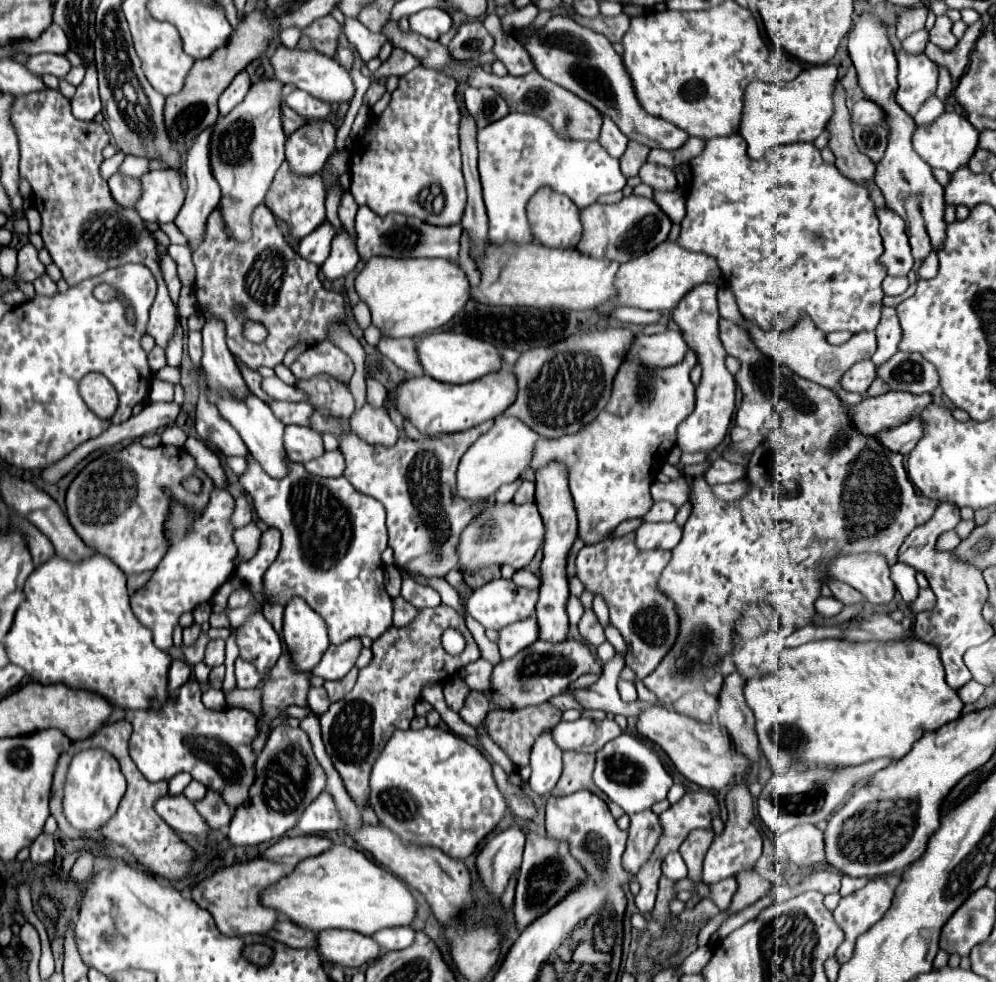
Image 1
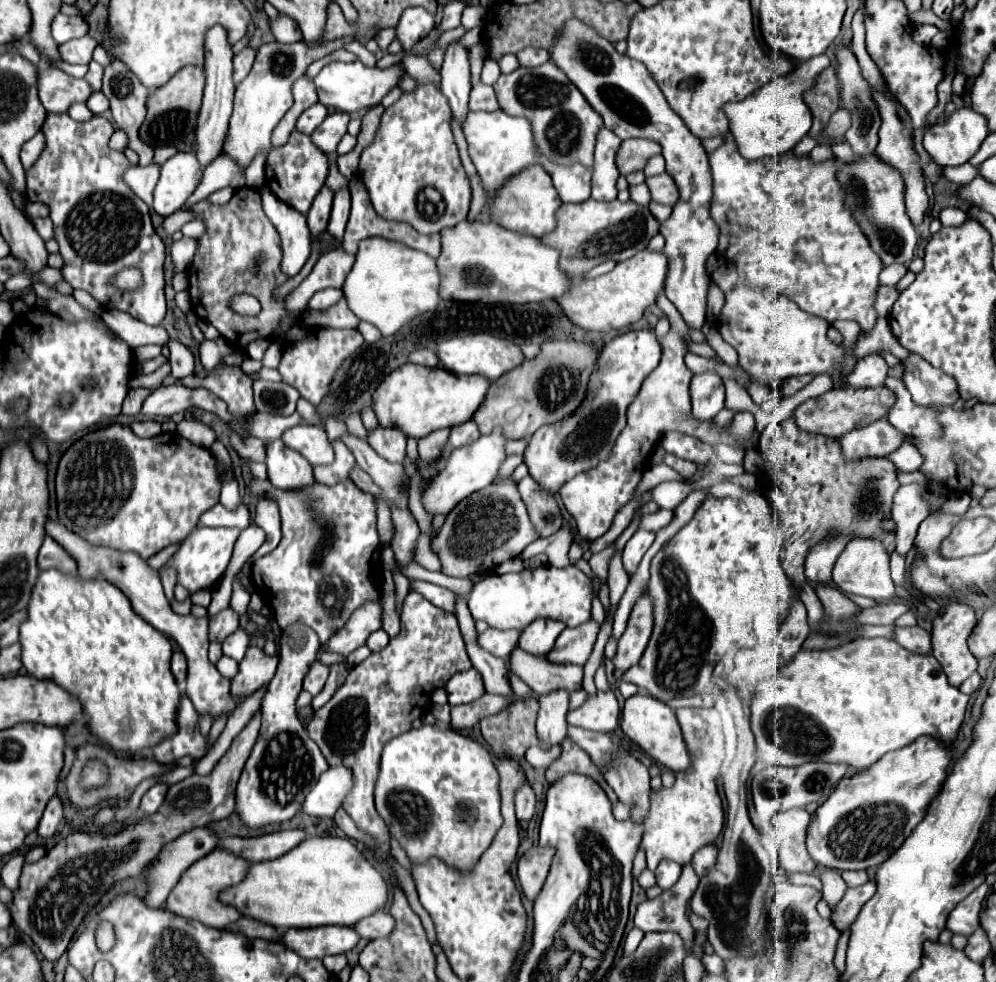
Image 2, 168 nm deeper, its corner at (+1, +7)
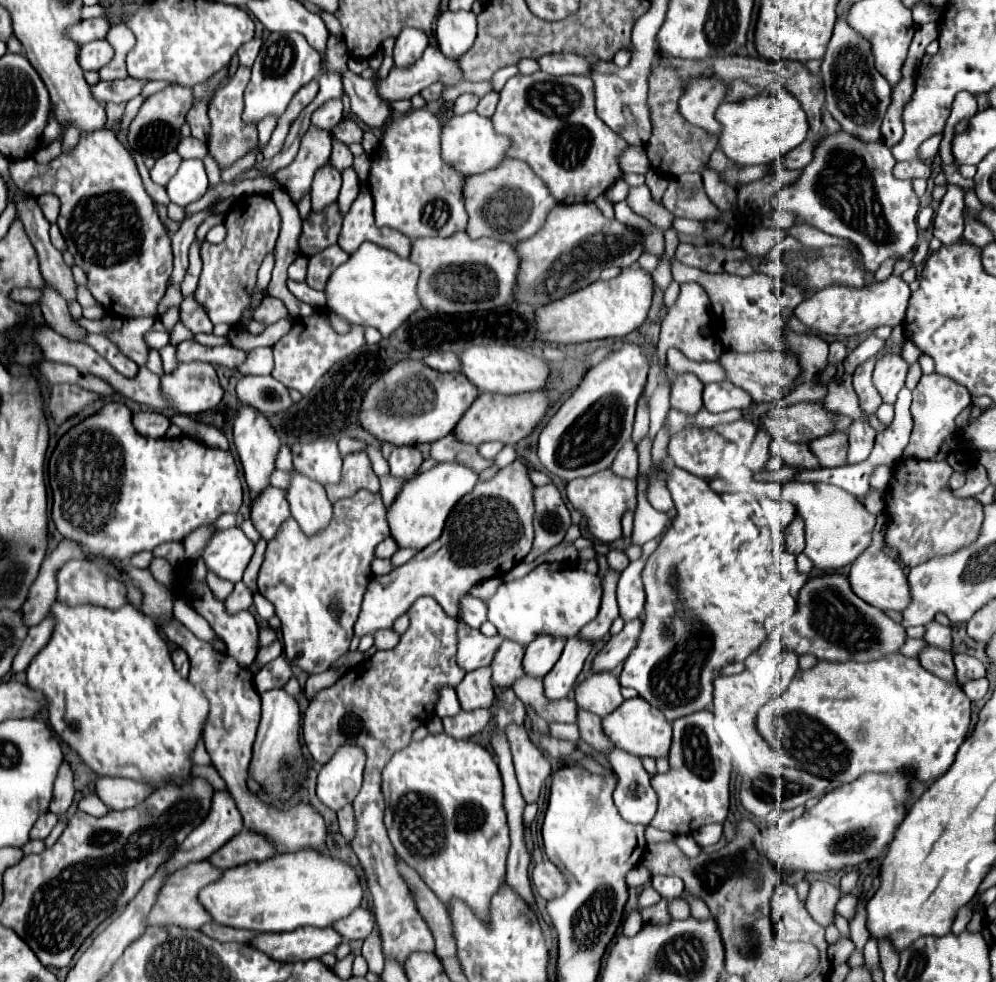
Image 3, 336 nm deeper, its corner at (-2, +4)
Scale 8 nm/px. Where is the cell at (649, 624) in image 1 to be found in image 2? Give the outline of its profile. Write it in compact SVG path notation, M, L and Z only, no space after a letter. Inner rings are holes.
M644 593L636 605L632 607L626 631L618 639L618 649L612 659L618 671L626 671L636 665L648 645L648 637L652 635L652 601L648 593Z

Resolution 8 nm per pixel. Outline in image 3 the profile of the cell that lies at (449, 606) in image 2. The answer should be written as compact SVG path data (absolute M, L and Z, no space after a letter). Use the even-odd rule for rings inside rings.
M463 594L459 600L459 618L473 626L479 628L485 620L487 620L487 606L483 600L471 596L471 594Z

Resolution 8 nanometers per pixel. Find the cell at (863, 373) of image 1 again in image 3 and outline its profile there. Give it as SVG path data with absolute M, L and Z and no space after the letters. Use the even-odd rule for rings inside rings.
M889 354L883 356L877 364L875 364L875 372L873 372L873 384L877 388L877 392L881 394L883 402L887 404L895 404L899 390L903 388L905 382L905 374L907 374L907 364L901 356Z

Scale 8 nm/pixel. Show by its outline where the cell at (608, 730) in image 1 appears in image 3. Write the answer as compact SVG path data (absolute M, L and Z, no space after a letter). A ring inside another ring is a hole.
M599 672L575 688L575 700L581 710L605 718L623 704L619 680L609 672Z

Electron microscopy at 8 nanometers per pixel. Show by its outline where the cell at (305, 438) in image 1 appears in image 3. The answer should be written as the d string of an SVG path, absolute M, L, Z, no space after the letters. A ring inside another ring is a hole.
M313 440L307 444L293 444L293 466L321 484L335 484L341 478L341 454L335 440Z

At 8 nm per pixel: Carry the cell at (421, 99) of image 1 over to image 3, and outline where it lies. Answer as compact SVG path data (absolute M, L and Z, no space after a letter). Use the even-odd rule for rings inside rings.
M411 110L391 118L383 128L383 138L377 154L371 156L369 190L375 200L375 224L389 226L411 240L423 236L451 236L467 228L467 212L463 200L465 176L453 170L441 156L441 116L433 110ZM433 200L443 200L449 206L449 218L443 226L431 226L423 220L423 208Z

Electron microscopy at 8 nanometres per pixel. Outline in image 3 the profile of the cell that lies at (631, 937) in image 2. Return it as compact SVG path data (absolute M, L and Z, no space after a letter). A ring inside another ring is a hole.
M631 912L627 916L627 920L623 922L623 934L625 936L637 936L641 932L641 928L643 928L643 922L641 922L639 912Z

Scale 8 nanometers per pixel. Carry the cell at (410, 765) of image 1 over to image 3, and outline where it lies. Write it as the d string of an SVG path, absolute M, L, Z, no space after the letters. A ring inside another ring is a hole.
M445 732L443 734L429 734L423 740L411 740L405 748L395 752L393 758L389 760L389 764L385 766L381 788L383 788L383 798L385 798L385 826L387 826L389 838L393 842L393 848L397 850L399 858L405 864L409 864L415 872L419 872L421 880L439 896L439 900L443 904L451 898L459 898L459 900L467 902L475 912L479 912L479 916L485 918L487 910L489 910L491 896L499 890L501 882L505 880L505 860L507 860L507 852L509 852L509 828L507 828L507 818L505 818L505 810L503 810L503 784L501 784L497 762L489 754L489 750L485 750L483 746L479 746L471 740L451 738Z

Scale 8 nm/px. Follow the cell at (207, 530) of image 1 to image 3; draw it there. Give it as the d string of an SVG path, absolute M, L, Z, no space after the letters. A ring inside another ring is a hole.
M227 528L217 530L211 540L207 540L207 548L203 548L201 558L209 572L235 584L241 580L253 550L253 542L243 534L241 528Z

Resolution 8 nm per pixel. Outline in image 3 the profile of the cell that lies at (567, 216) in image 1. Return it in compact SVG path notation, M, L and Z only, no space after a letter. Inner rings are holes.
M507 158L497 168L469 176L465 182L465 208L469 214L467 234L471 238L495 238L509 244L531 238L539 228L543 228L547 214L557 204L543 180L527 166L523 160Z

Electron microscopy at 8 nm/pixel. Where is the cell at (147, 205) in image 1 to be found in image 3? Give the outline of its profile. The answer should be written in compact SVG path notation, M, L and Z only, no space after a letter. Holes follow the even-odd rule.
M183 160L175 176L165 186L173 204L185 208L207 192L207 174L201 160Z

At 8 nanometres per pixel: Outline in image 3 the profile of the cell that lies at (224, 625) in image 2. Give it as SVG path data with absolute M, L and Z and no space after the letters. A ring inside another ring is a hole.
M237 582L235 584L235 590L229 594L229 598L225 600L225 612L227 614L235 614L235 612L241 612L241 610L249 610L249 606L253 604L253 594L251 590L243 584L243 582Z

